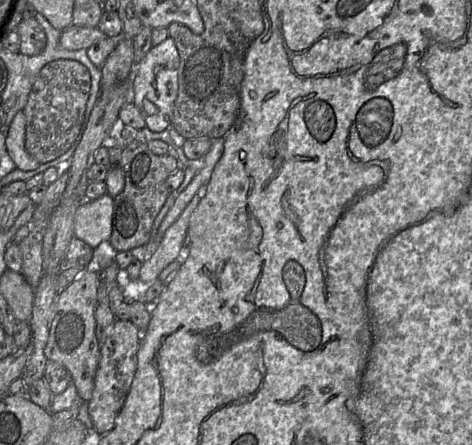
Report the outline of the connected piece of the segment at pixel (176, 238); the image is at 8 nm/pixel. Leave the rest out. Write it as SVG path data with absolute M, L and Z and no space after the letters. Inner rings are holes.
M196 194L178 219L166 230L163 239L150 259L143 262L139 276L142 282L153 282L170 263L181 260L186 249L190 218L200 201L201 197Z

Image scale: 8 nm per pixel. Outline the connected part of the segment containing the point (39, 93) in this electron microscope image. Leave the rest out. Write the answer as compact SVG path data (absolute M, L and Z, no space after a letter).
M58 59L41 69L23 109L25 149L39 164L53 161L71 147L84 119L90 88L89 71L78 61Z

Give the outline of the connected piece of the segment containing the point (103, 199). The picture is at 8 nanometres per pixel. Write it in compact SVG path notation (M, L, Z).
M109 194L81 203L74 214L74 236L95 248L103 241L110 241L112 233L113 197Z

